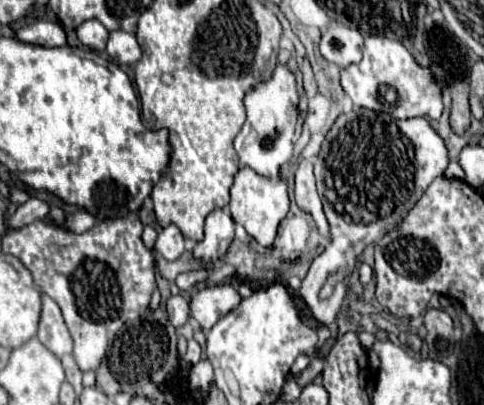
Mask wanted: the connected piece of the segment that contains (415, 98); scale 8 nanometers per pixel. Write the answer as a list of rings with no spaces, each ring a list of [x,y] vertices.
[[[372,35],[364,41],[362,61],[340,73],[340,85],[356,107],[388,113],[396,119],[426,117],[436,121],[444,111],[442,89],[434,77],[434,69],[416,63],[412,53],[400,41],[384,35]]]

